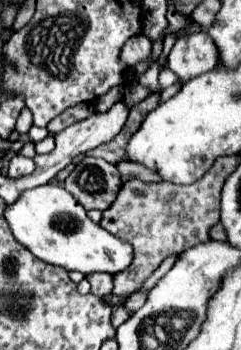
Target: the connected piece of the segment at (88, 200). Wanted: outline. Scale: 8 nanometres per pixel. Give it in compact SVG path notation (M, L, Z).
M84 157L68 175L64 187L84 209L104 211L118 197L122 179L116 165L104 159Z

